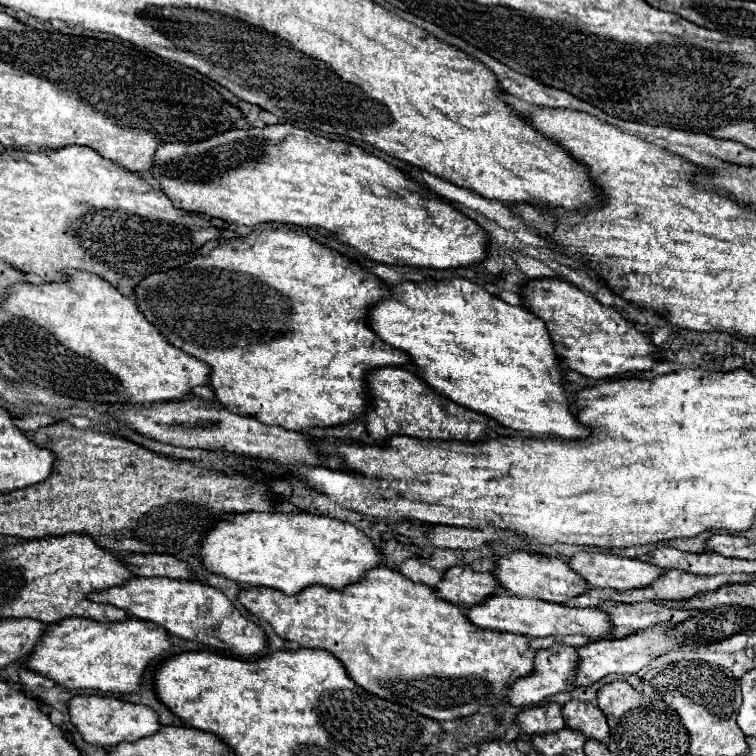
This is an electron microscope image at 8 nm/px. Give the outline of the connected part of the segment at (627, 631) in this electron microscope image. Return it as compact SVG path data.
M604 601L600 609L608 611L610 621L614 625L610 637L628 637L656 623L682 623L694 615L688 609L672 609L654 601L644 601L644 603Z

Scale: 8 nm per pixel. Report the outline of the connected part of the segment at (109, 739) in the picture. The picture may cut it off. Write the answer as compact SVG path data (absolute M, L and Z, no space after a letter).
M76 695L68 703L68 713L70 713L72 725L76 725L76 729L82 733L82 737L88 743L108 747L108 749L116 747L122 741L136 741L136 739L148 737L162 727L158 713L154 709L140 703L108 697L108 695Z

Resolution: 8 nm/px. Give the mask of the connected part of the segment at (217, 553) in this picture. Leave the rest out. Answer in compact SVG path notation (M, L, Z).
M240 513L236 517L224 517L224 521L220 521L220 525L216 525L216 529L204 539L204 545L200 545L200 557L212 573L224 575L240 585L272 587L288 595L296 595L310 585L344 589L364 579L370 569L384 565L382 551L358 527L312 513Z

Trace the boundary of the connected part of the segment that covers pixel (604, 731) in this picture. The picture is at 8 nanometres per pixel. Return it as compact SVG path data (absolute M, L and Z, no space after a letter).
M572 699L562 707L562 717L564 717L568 729L580 731L588 739L594 739L594 741L610 739L610 729L608 729L606 717L592 703L582 703L582 701Z

